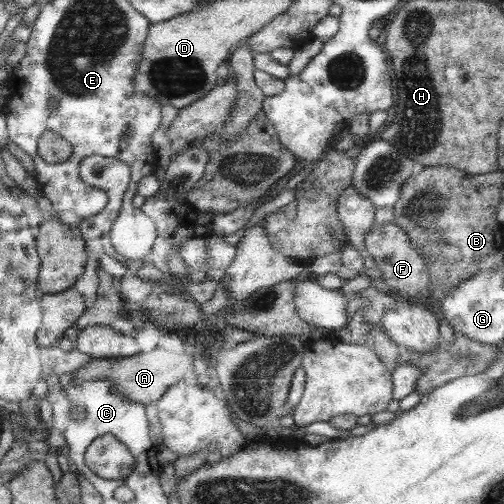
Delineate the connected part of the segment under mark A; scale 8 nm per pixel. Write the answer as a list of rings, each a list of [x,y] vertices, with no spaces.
[[[155,348],[147,354],[134,354],[130,357],[116,359],[91,359],[87,364],[75,368],[71,372],[71,381],[75,385],[95,380],[105,380],[111,383],[115,391],[119,391],[125,399],[138,402],[143,406],[155,403],[170,386],[181,382],[187,372],[193,368],[193,358],[189,354],[173,354],[163,348]]]

